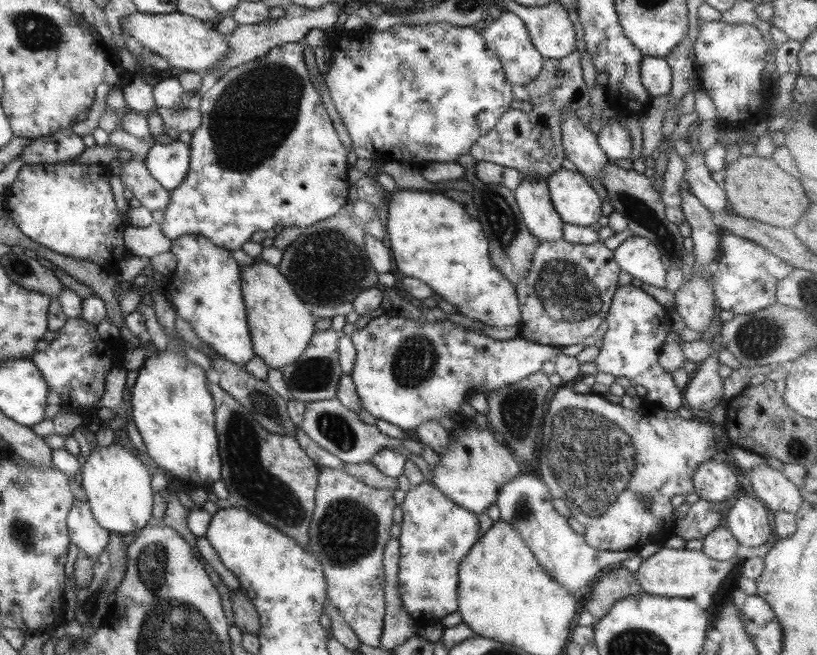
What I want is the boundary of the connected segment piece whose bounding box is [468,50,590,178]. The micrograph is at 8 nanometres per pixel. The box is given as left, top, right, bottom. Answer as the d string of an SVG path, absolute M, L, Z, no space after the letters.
M577 50L561 59L543 59L538 76L524 86L532 105L530 112L511 110L503 113L489 132L469 147L476 161L491 162L515 169L523 175L547 178L561 168L564 150L560 143L561 115L589 105L589 92L582 77Z

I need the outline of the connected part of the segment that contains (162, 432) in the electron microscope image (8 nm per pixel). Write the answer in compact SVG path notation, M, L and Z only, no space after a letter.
M155 351L137 369L135 383L130 390L132 420L145 445L145 451L154 463L186 484L205 485L220 478L221 462L214 427L214 402L206 379L210 377L200 366L189 362L181 353Z

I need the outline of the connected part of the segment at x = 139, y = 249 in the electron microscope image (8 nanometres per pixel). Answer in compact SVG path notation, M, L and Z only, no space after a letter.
M154 221L145 228L127 224L123 231L123 240L129 254L139 257L151 258L172 248L172 240L161 232L160 226Z

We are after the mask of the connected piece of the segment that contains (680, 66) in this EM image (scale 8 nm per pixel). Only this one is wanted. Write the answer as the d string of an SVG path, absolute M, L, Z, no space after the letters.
M685 37L671 53L664 57L665 63L669 66L672 74L672 83L669 94L675 98L675 104L691 88L691 80L694 79L694 55L693 44L688 37Z

